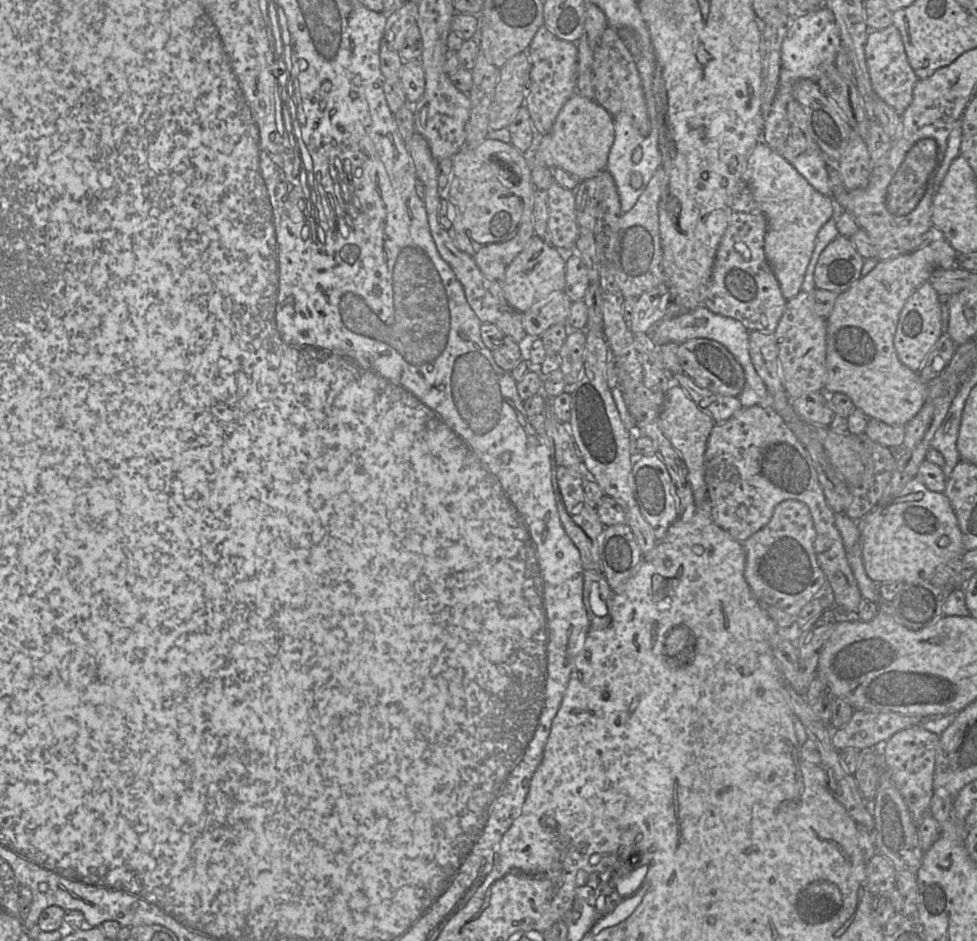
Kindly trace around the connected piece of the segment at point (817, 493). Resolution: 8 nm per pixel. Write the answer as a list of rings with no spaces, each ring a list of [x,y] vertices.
[[[771,406],[741,407],[727,421],[715,424],[707,441],[704,464],[712,519],[717,526],[741,543],[770,521],[779,503],[785,500],[797,500],[806,504],[816,530],[813,548],[818,564],[826,576],[826,586],[832,591],[835,605],[845,615],[856,615],[862,596],[848,563],[841,534],[835,525],[835,513],[827,504],[809,453]]]

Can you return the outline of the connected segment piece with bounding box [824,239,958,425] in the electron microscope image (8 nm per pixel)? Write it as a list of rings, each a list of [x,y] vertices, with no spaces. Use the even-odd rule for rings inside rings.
[[[946,239],[932,242],[913,253],[879,261],[866,276],[840,293],[826,321],[824,391],[827,395],[843,393],[870,419],[877,419],[888,425],[906,425],[920,411],[928,396],[928,384],[922,382],[918,372],[900,362],[893,344],[894,335],[900,312],[908,298],[928,282],[937,269],[949,270],[956,267],[957,258],[958,253]]]

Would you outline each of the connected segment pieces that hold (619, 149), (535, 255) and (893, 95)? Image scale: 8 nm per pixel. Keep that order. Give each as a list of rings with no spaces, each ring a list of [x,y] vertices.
[[[627,113],[613,116],[615,139],[610,149],[605,170],[608,171],[615,182],[620,199],[622,212],[629,211],[637,202],[645,187],[634,188],[631,186],[633,173],[640,173],[644,183],[648,183],[655,172],[661,168],[662,157],[659,150],[658,130],[651,129],[648,136],[640,134],[633,126],[632,119]]]
[[[534,235],[528,245],[507,267],[501,280],[501,288],[508,303],[517,311],[524,313],[551,293],[563,291],[565,287],[565,262],[559,249]]]
[[[891,25],[882,30],[869,31],[865,59],[875,94],[902,117],[912,102],[914,87],[919,78],[908,61],[899,30]]]

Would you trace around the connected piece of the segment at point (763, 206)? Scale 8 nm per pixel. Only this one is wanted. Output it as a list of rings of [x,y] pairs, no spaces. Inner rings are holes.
[[[762,141],[757,143],[747,157],[743,182],[750,187],[756,203],[767,218],[765,256],[779,282],[784,298],[788,301],[802,290],[801,286],[815,248],[818,232],[828,220],[836,217],[836,202],[831,196],[823,195],[815,190],[791,162]]]

